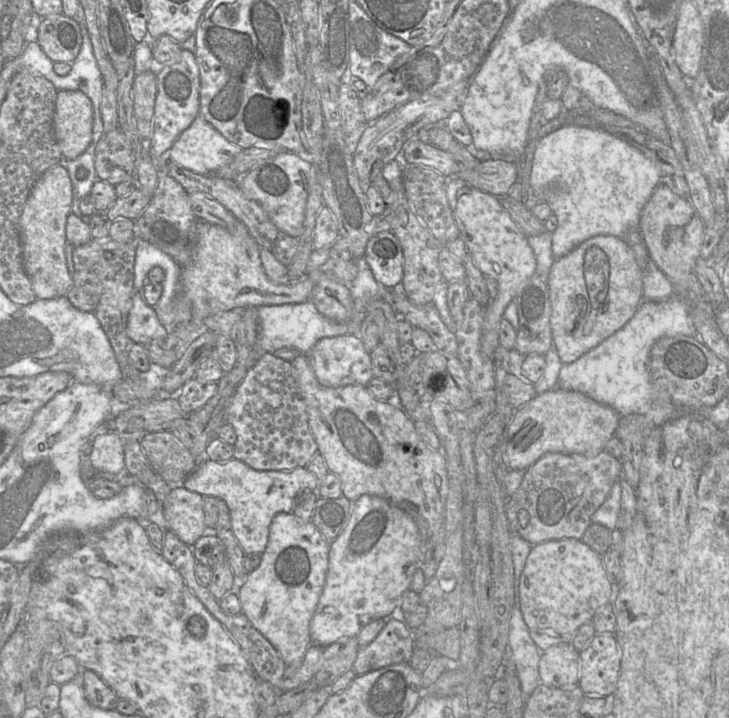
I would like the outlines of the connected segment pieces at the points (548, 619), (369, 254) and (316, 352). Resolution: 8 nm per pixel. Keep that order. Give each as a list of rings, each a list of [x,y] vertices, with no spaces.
[[[581,539],[547,540],[532,546],[520,577],[521,612],[529,633],[540,652],[553,645],[571,643],[579,627],[592,621],[595,613],[612,602],[614,585],[602,563],[602,557]]]
[[[384,231],[372,236],[368,240],[363,258],[377,282],[387,288],[394,288],[402,283],[403,250],[392,231]]]
[[[346,334],[321,338],[307,356],[318,382],[325,387],[337,388],[347,385],[366,386],[374,378],[370,353],[358,335]]]

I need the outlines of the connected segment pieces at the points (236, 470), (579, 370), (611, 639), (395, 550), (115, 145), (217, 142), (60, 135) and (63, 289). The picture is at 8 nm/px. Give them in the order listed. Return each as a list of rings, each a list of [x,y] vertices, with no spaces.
[[[202,458],[198,461],[198,465],[194,469],[194,471],[182,483],[177,484],[177,485],[171,485],[171,486],[179,486],[179,487],[185,488],[187,490],[201,494],[202,496],[213,496],[215,498],[223,500],[229,508],[231,526],[232,526],[232,531],[233,531],[234,536],[236,537],[243,552],[246,555],[251,555],[251,554],[262,554],[265,551],[267,543],[268,543],[269,528],[270,528],[270,524],[272,522],[273,517],[280,512],[293,513],[293,499],[296,496],[296,494],[298,493],[298,491],[300,489],[309,489],[310,491],[312,491],[312,493],[317,493],[319,481],[305,467],[297,467],[292,470],[280,470],[280,471],[263,470],[263,471],[259,471],[259,470],[255,470],[255,469],[249,467],[241,460],[234,459],[234,458],[232,458],[226,462],[216,462],[216,461],[209,460],[207,458]]]
[[[675,293],[664,301],[643,300],[628,323],[572,363],[563,364],[554,344],[545,354],[545,371],[534,384],[537,394],[555,387],[581,392],[614,409],[620,416],[647,414],[654,401],[654,389],[647,368],[651,346],[661,337],[697,336],[690,303]]]
[[[595,633],[580,651],[579,686],[584,694],[614,694],[621,667],[615,633]]]
[[[362,495],[356,501],[352,502],[351,514],[346,527],[337,536],[337,538],[335,538],[335,540],[330,542],[329,545],[329,560],[326,580],[309,626],[312,644],[326,647],[335,643],[342,637],[357,637],[360,630],[370,622],[376,619],[387,619],[391,616],[395,616],[399,611],[399,603],[403,593],[410,588],[412,576],[416,569],[420,567],[423,559],[423,548],[424,542],[421,539],[415,521],[403,510],[383,498],[372,495]]]
[[[116,128],[104,132],[96,145],[95,170],[98,179],[116,186],[135,176],[135,154],[126,135]]]
[[[199,113],[165,153],[179,166],[212,175],[243,149],[229,142]]]
[[[57,90],[54,134],[63,160],[81,155],[92,141],[93,106],[81,91]]]
[[[63,163],[47,169],[35,182],[20,217],[23,263],[37,299],[65,296],[74,285],[65,258],[66,221],[71,213],[73,186]]]

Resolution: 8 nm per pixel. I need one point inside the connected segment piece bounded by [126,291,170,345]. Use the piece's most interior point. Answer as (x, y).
(143, 326)

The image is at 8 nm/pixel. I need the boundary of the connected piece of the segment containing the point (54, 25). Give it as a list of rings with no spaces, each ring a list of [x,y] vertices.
[[[63,13],[37,18],[35,39],[46,56],[52,62],[72,63],[82,44],[78,22]]]

